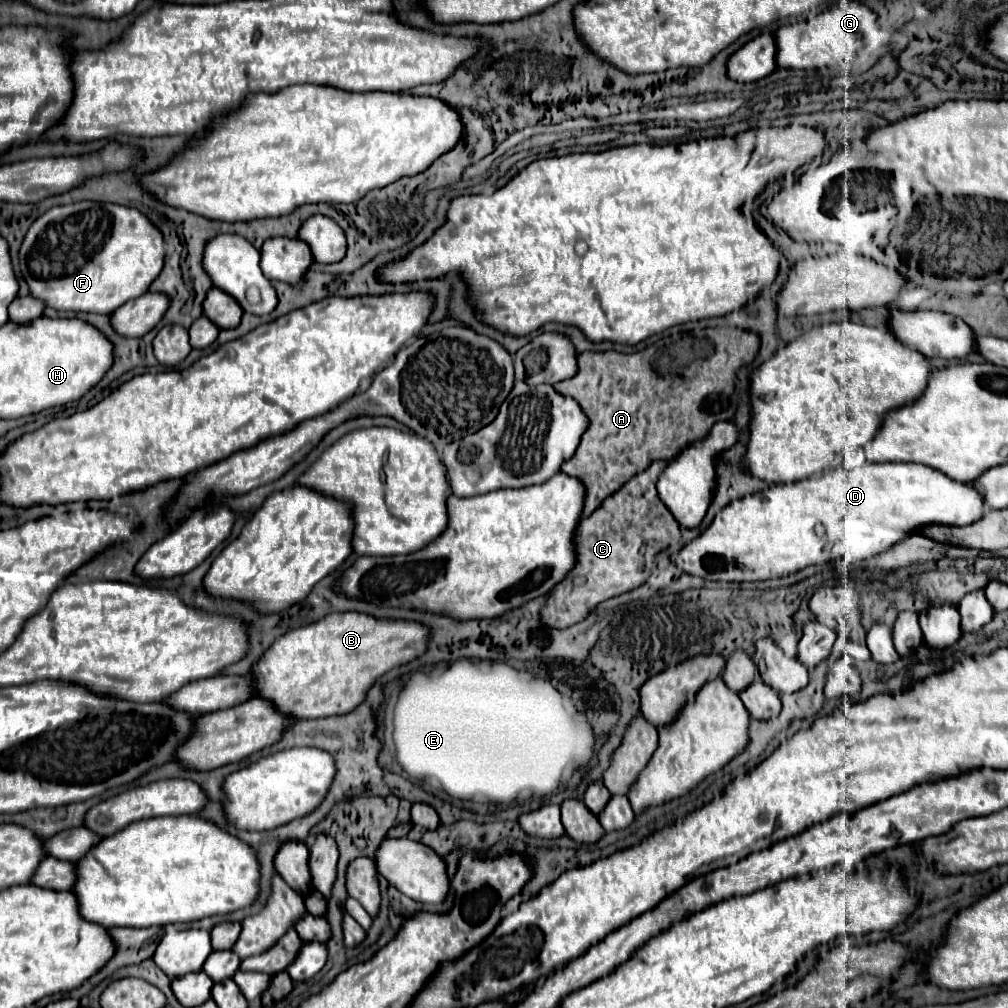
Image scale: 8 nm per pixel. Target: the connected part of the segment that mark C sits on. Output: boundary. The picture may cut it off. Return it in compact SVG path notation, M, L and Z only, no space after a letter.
M654 461L646 471L632 477L620 491L612 493L602 505L576 529L576 565L560 585L552 587L544 609L540 609L540 621L552 629L564 629L580 623L598 603L632 591L642 585L654 569L656 555L672 545L680 537L680 525L658 499L656 481L668 461Z

